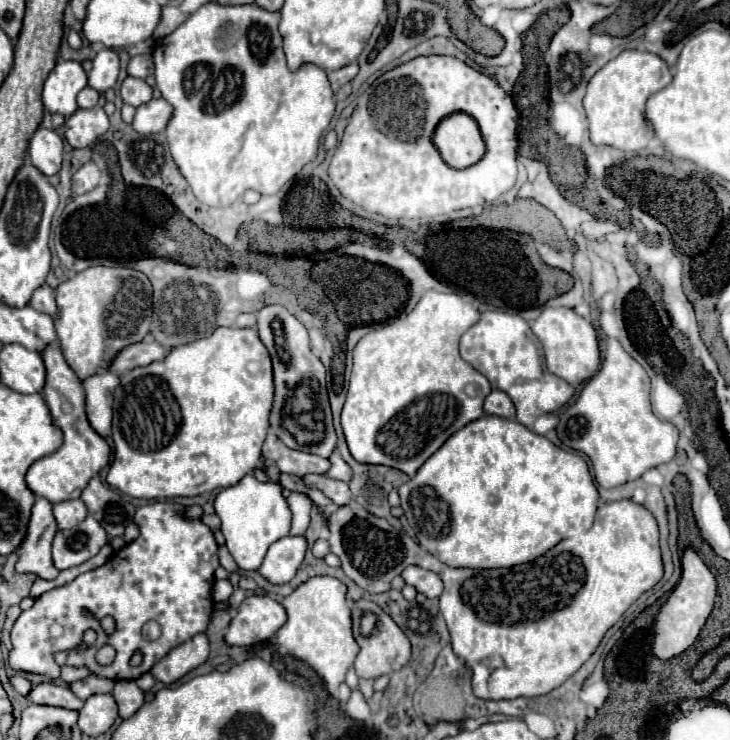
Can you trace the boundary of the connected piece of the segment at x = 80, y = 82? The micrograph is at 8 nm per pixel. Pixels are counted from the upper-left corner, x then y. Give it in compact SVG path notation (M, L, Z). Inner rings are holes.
M59 60L43 86L45 110L69 118L77 110L77 94L85 86L87 86L87 74L79 62Z

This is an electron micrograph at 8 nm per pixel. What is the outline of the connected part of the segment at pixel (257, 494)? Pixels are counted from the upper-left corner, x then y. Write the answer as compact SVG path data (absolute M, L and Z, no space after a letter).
M245 474L237 484L223 488L215 498L215 512L221 518L221 532L225 544L241 570L257 570L267 554L267 548L289 534L291 510L283 496L279 482L259 482L253 474Z

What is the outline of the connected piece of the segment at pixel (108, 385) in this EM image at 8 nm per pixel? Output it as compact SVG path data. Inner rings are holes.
M99 372L83 380L87 396L87 418L101 436L111 434L111 406L113 390L117 388L117 384L119 378L113 372Z

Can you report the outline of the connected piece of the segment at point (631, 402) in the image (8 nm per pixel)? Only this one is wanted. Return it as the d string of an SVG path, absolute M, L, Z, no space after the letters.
M609 340L601 370L585 384L575 404L559 414L559 440L591 458L595 478L603 488L637 480L649 468L665 464L675 456L679 430L651 412L649 384L645 368L617 340Z

